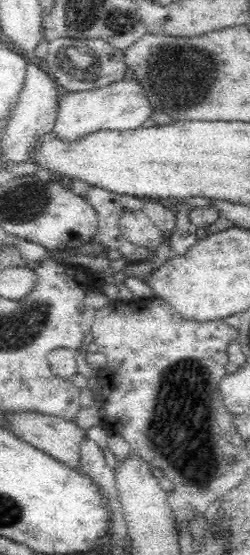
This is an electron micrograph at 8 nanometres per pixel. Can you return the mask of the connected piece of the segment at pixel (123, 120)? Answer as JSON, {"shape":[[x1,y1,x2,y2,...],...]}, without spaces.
{"shape":[[136,77,122,78,102,88,64,94,58,101,56,122,51,132,60,140,76,142,78,138,96,130,134,130,142,127,152,111]]}

